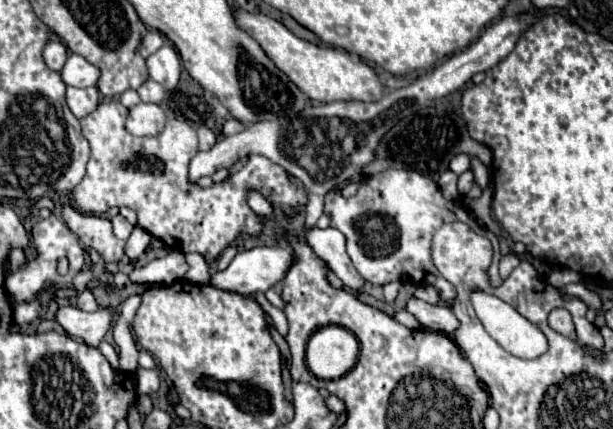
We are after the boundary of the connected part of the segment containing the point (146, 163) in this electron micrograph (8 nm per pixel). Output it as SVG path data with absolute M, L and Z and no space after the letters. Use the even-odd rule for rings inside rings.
M110 99L100 103L96 111L92 111L88 117L80 121L82 133L90 143L90 161L84 179L72 189L72 201L76 209L84 215L102 215L110 207L130 207L132 211L136 211L138 225L150 235L154 235L156 239L164 241L164 245L168 245L170 249L180 253L196 251L204 255L208 261L216 261L216 257L228 245L232 245L238 233L254 235L260 231L260 217L246 203L248 189L252 187L258 189L274 207L280 207L286 213L296 213L308 201L308 193L304 191L304 187L300 187L300 183L290 181L286 171L280 165L272 163L262 155L252 155L248 163L238 173L230 175L230 179L226 179L224 183L216 183L210 189L200 189L198 185L188 183L188 161L192 159L192 155L196 155L196 147L198 147L196 131L188 123L174 119L168 121L164 131L158 135L134 137L124 127L126 117L128 117L128 109L120 101Z

